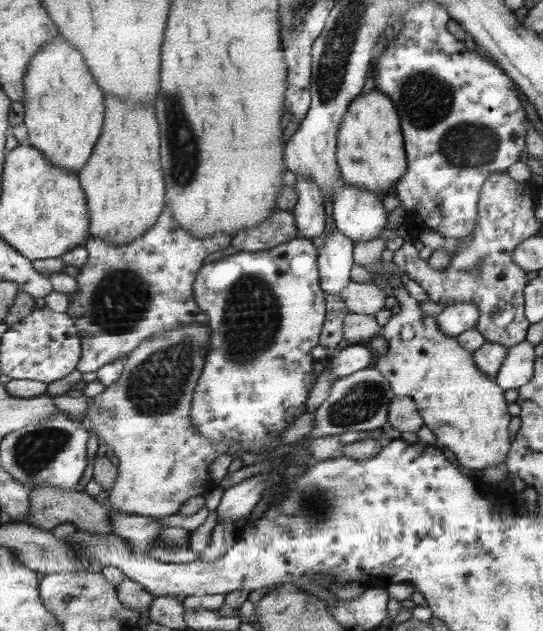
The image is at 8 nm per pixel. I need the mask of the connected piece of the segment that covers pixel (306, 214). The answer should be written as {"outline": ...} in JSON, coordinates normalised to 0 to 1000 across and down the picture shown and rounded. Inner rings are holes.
{"outline":[[[545,279],[540,298],[547,303],[547,320],[536,339],[541,342],[547,376],[569,380],[591,377],[599,365],[599,338],[595,338],[595,306],[589,296],[567,285],[567,279]]]}

